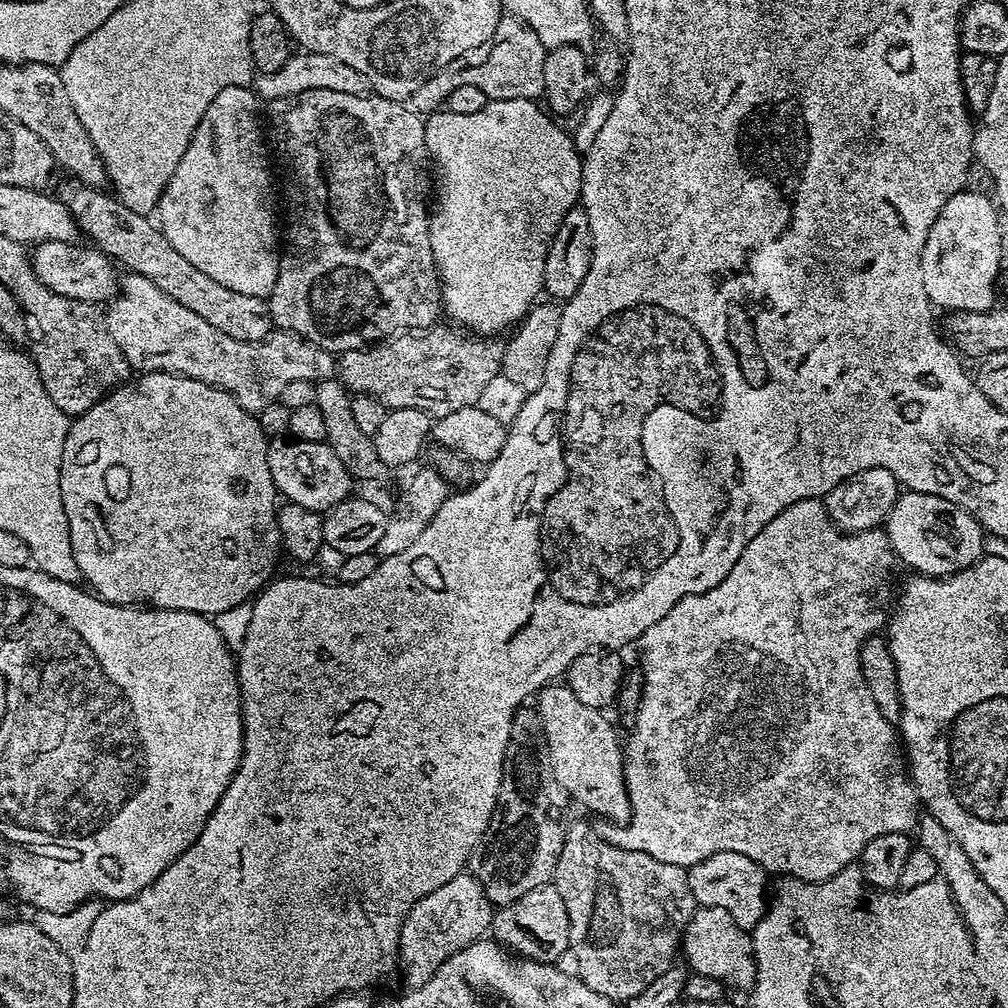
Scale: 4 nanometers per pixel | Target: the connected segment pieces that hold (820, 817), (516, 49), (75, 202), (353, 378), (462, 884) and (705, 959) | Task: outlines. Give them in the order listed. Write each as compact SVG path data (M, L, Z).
M823 499L794 502L794 506L786 506L777 516L770 518L770 522L766 522L766 526L762 526L762 530L758 530L758 534L754 534L754 538L750 538L746 550L742 550L742 558L738 558L738 562L734 562L734 570L730 570L730 574L726 574L726 578L722 578L722 582L718 582L718 586L700 594L682 598L674 606L674 610L670 610L670 614L666 614L666 618L654 622L654 626L650 626L650 630L646 630L638 641L639 647L644 647L644 665L642 665L644 693L638 698L640 709L636 712L636 721L632 724L632 733L629 734L628 740L626 736L626 747L624 748L624 781L628 784L628 797L632 803L632 819L623 826L613 827L616 829L610 833L612 843L635 852L650 854L650 858L658 858L658 862L677 864L685 870L691 868L693 864L702 862L702 858L710 858L710 854L718 852L746 854L746 858L761 864L765 872L769 874L785 872L785 877L788 878L795 878L809 884L822 884L825 880L834 879L843 868L853 867L859 861L862 850L866 850L866 845L873 838L878 838L878 834L911 833L912 827L920 820L920 812L922 813L920 795L916 792L916 783L912 781L908 771L906 756L902 751L897 729L894 727L893 721L886 719L882 710L878 710L878 702L874 702L874 694L870 694L870 686L866 686L866 678L862 676L862 658L860 657L862 642L866 642L866 638L877 635L889 623L890 605L894 600L891 568L897 567L897 564L896 553L892 550L892 542L887 531L880 528L870 528L865 532L842 532L828 516L828 511L824 509Z
M507 14L501 15L491 40L483 49L484 57L472 54L467 58L452 60L438 70L410 98L410 104L417 113L431 114L447 105L451 92L458 86L478 86L489 100L536 100L544 95L542 66L545 47L538 34L526 22Z
M75 178L67 179L60 184L58 199L70 210L81 233L85 237L90 236L91 243L112 257L117 265L125 264L129 273L150 278L162 294L170 294L174 302L182 302L186 310L194 310L198 318L206 318L210 326L222 330L222 334L230 334L230 338L265 340L273 332L272 315L265 297L238 294L238 290L230 290L230 286L214 282L214 278L202 274L198 266L190 266L190 261L170 246L164 233L153 221L151 224L148 216L140 216L115 195L107 196L99 187L84 184Z
M440 322L427 330L408 330L363 348L339 353L338 379L349 393L364 392L367 396L374 396L384 404L385 409L413 408L427 412L433 418L439 418L454 414L454 410L475 408L479 405L485 387L493 381L495 375L501 373L504 346L505 341L496 336L481 336L459 326Z
M459 872L446 886L430 890L426 898L414 902L410 914L400 931L399 963L404 968L404 980L409 989L420 988L458 950L481 939L491 929L494 905L488 899L488 891L481 886L475 875Z
M722 906L697 907L684 931L682 956L688 959L687 967L695 975L714 978L729 989L748 990L756 983L756 955L749 929L738 926Z

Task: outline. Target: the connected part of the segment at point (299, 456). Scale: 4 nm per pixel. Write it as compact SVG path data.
M272 438L268 442L268 461L270 462L270 474L276 483L276 491L285 501L306 506L318 513L325 513L338 502L349 499L353 495L352 484L354 478L342 466L338 454L326 442L306 442L295 438Z

